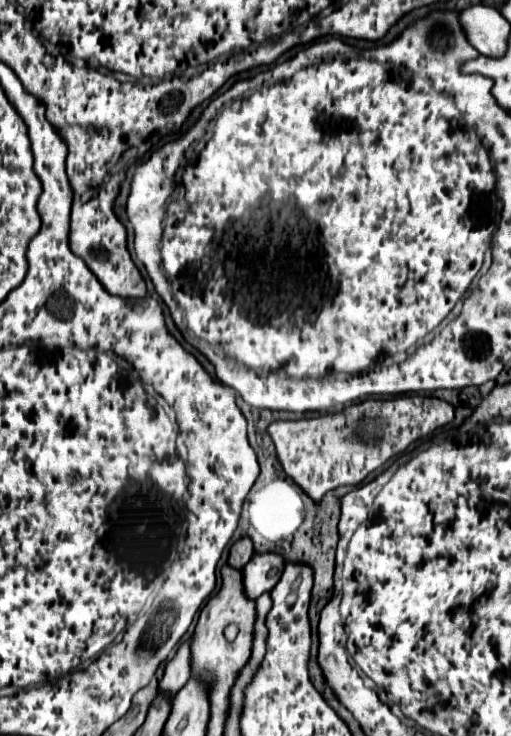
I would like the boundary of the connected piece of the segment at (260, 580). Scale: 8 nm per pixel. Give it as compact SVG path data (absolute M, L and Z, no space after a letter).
M274 552L254 554L252 560L244 566L244 586L248 598L256 600L260 594L270 592L280 580L284 570L284 558Z

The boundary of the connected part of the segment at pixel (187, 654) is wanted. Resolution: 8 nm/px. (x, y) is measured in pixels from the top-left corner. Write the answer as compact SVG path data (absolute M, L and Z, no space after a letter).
M192 638L184 640L178 646L174 658L168 660L168 664L164 668L164 676L160 680L160 690L168 692L170 696L176 696L176 690L180 690L190 678L190 670L192 670L192 666L190 666L190 660L192 660L190 644L192 644Z

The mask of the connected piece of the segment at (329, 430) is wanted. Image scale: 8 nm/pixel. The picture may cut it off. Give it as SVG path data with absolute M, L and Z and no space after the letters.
M396 396L388 400L364 400L360 404L354 404L338 414L324 414L316 418L304 418L304 420L276 420L270 424L268 432L276 444L278 460L284 468L284 472L304 490L310 494L314 502L320 502L322 496L338 486L356 486L360 484L370 472L380 468L384 462L388 462L392 456L404 452L408 444L414 440L430 434L432 430L452 422L454 418L454 406L430 396Z

